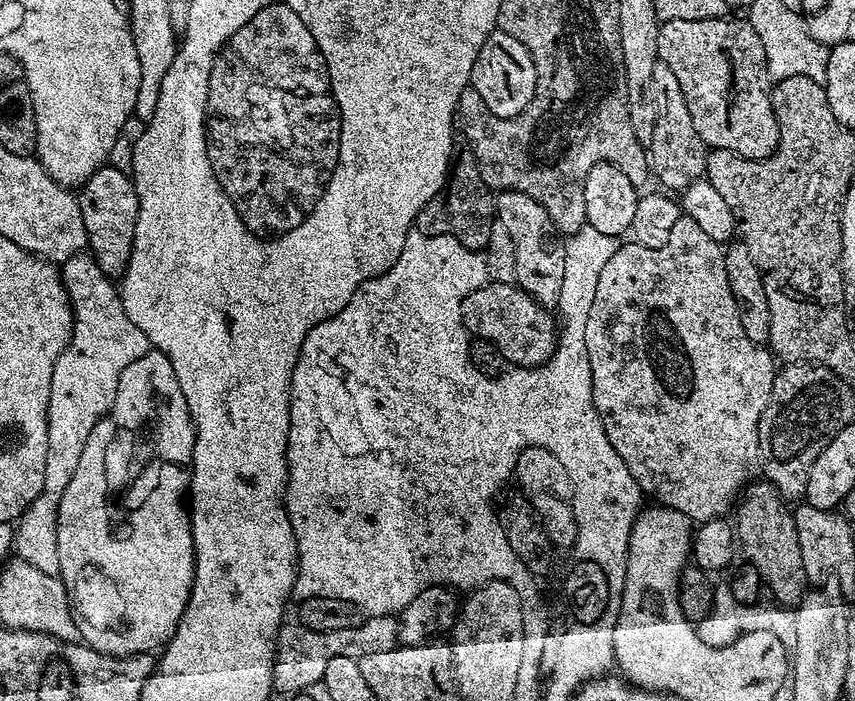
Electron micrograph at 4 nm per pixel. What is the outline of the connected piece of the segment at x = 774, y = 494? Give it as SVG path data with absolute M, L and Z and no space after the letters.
M749 483L742 493L742 499L734 508L734 531L739 547L748 555L745 556L747 563L753 564L758 570L765 588L772 591L772 600L777 605L799 605L809 587L810 573L805 570L802 562L802 546L798 542L793 509L773 484L756 483Z

